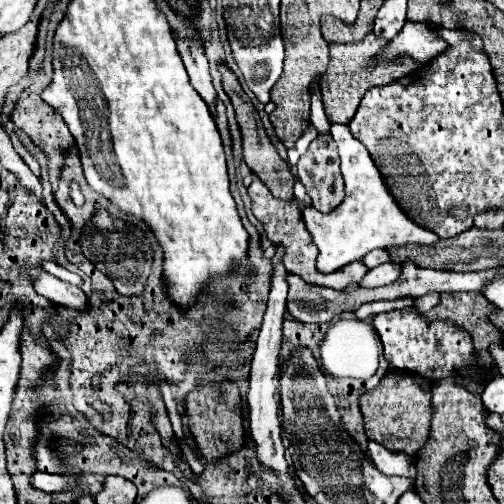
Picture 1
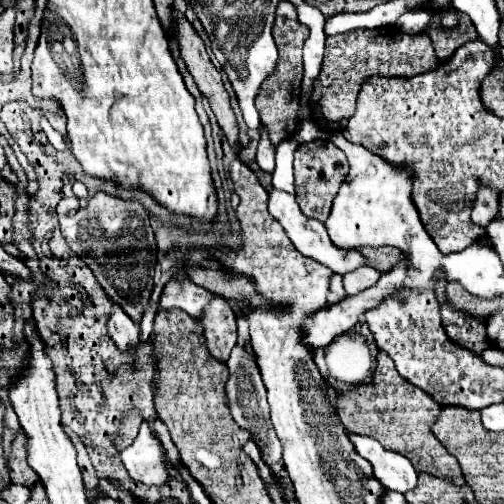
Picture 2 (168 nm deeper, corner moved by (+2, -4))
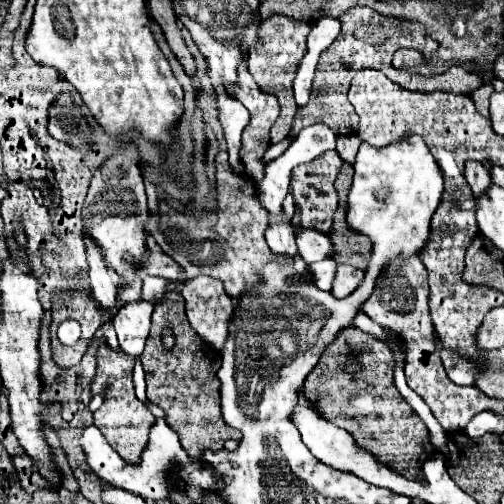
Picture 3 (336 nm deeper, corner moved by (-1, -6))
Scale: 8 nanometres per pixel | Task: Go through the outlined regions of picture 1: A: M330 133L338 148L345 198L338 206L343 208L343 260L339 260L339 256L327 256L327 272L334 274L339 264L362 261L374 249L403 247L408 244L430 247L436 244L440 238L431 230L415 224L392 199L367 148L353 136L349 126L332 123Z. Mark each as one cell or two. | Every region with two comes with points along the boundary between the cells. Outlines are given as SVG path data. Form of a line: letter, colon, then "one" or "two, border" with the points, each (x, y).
A: one

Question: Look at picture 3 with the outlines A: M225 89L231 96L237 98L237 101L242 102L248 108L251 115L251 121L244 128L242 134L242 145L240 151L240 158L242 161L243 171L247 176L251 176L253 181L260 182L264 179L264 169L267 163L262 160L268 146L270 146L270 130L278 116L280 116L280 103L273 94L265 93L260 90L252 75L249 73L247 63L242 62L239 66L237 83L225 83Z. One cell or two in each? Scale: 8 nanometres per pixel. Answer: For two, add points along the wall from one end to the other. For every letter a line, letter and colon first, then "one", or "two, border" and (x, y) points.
A: one

